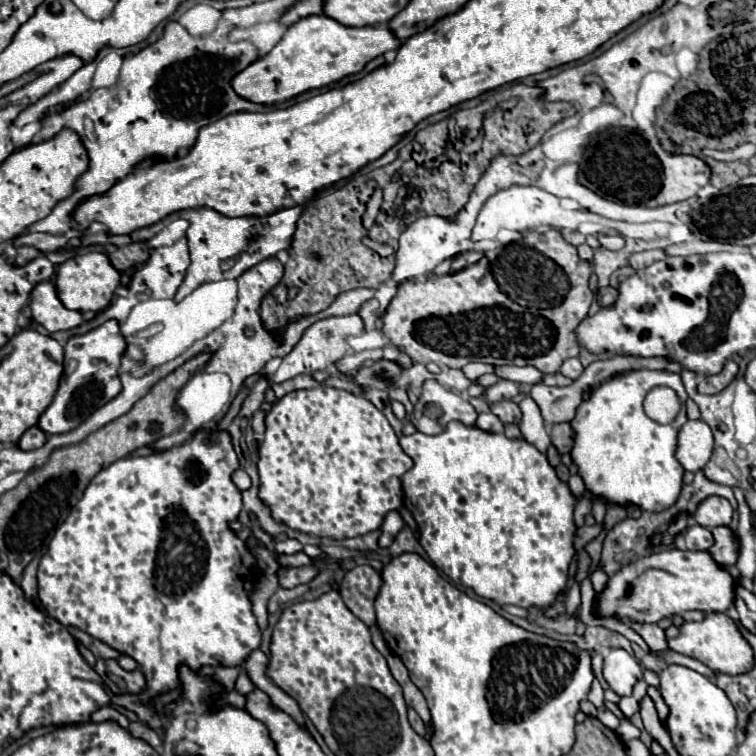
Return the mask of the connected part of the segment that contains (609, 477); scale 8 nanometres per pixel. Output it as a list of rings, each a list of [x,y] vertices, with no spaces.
[[[628,371],[628,375],[618,375],[616,379],[610,379],[596,387],[586,401],[576,411],[576,417],[570,421],[572,431],[574,431],[574,447],[570,451],[574,465],[578,467],[578,475],[584,479],[586,489],[592,495],[600,495],[606,499],[610,505],[636,505],[642,511],[666,511],[670,509],[682,491],[682,477],[684,477],[684,467],[676,459],[676,445],[678,445],[678,431],[686,423],[686,409],[678,413],[678,417],[670,425],[660,425],[652,419],[646,417],[642,409],[642,401],[646,393],[652,387],[666,385],[674,389],[680,397],[680,401],[686,401],[688,395],[684,391],[682,379],[674,373],[666,371]]]

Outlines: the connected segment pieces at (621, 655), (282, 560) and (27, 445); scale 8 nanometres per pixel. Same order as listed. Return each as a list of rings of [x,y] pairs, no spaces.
[[[610,649],[604,655],[602,675],[608,687],[622,697],[622,695],[632,695],[632,687],[636,685],[638,679],[642,679],[642,669],[640,663],[624,649]]]
[[[294,553],[293,555],[276,555],[276,561],[284,567],[302,567],[310,565],[312,559],[306,553]]]
[[[30,427],[16,445],[18,445],[20,449],[24,449],[24,451],[32,451],[32,449],[42,447],[42,445],[46,443],[46,439],[48,439],[48,437],[46,437],[46,433],[44,433],[40,427]]]

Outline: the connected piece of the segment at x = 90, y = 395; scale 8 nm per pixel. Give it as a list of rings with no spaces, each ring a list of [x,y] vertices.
[[[110,319],[84,335],[74,335],[72,339],[68,339],[64,351],[66,351],[66,361],[76,361],[76,369],[72,373],[62,375],[58,393],[54,395],[52,403],[38,421],[38,425],[50,435],[76,429],[98,407],[106,405],[122,391],[118,369],[120,369],[120,359],[126,351],[126,339],[122,337],[120,323],[116,319]]]

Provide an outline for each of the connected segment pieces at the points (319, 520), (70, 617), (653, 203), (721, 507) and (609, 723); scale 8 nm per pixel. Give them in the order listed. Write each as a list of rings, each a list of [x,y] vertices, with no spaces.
[[[314,387],[314,389],[304,389],[304,391],[292,391],[278,399],[270,413],[266,415],[266,433],[264,441],[260,445],[260,461],[258,461],[258,473],[260,473],[260,499],[270,507],[272,517],[276,521],[286,523],[288,527],[310,533],[316,537],[332,537],[332,539],[346,539],[346,537],[358,537],[366,535],[370,531],[380,529],[382,519],[388,511],[400,509],[402,505],[402,487],[400,487],[400,477],[412,467],[412,459],[404,455],[402,447],[398,445],[398,437],[394,429],[390,427],[388,419],[380,409],[376,409],[368,399],[358,397],[354,393],[348,393],[344,389],[334,389],[334,387]]]
[[[196,429],[190,437],[188,443],[182,443],[178,447],[160,451],[160,453],[152,453],[152,455],[144,455],[144,457],[128,457],[128,459],[120,459],[116,463],[112,463],[110,467],[106,467],[104,471],[100,471],[90,485],[86,487],[82,499],[76,503],[76,507],[70,511],[68,519],[58,527],[58,531],[54,533],[48,551],[44,553],[44,557],[40,559],[40,567],[38,567],[38,599],[40,605],[48,611],[50,617],[54,617],[56,621],[60,621],[66,627],[76,627],[96,639],[100,639],[102,643],[110,645],[112,649],[116,649],[122,655],[130,655],[140,667],[142,673],[146,677],[146,689],[144,693],[138,695],[120,695],[114,699],[116,705],[122,705],[130,711],[134,711],[138,715],[138,719],[142,723],[146,723],[152,729],[162,727],[162,719],[158,717],[158,713],[154,711],[152,699],[156,695],[160,695],[166,689],[176,689],[180,687],[180,677],[178,677],[178,667],[186,665],[192,671],[200,671],[202,667],[208,665],[226,665],[226,667],[238,667],[246,661],[246,657],[250,655],[250,651],[260,647],[260,629],[256,623],[256,617],[252,613],[252,603],[250,603],[250,589],[254,587],[258,581],[258,565],[254,559],[254,553],[250,551],[250,547],[236,537],[236,533],[230,529],[230,523],[238,519],[240,511],[242,511],[242,491],[234,485],[232,481],[232,473],[240,467],[238,455],[232,447],[232,439],[228,431],[206,431],[206,429]]]
[[[644,139],[660,163],[660,191],[644,203],[644,207],[660,207],[668,203],[678,203],[696,195],[696,191],[710,181],[710,171],[704,161],[694,155],[668,155],[658,141]]]
[[[712,495],[712,497],[706,497],[704,501],[698,503],[696,513],[694,513],[694,521],[706,529],[712,529],[718,525],[728,527],[732,521],[732,515],[734,515],[734,509],[730,507],[730,503],[724,497]]]
[[[604,706],[598,709],[597,718],[609,729],[616,730],[620,724],[620,720]]]

